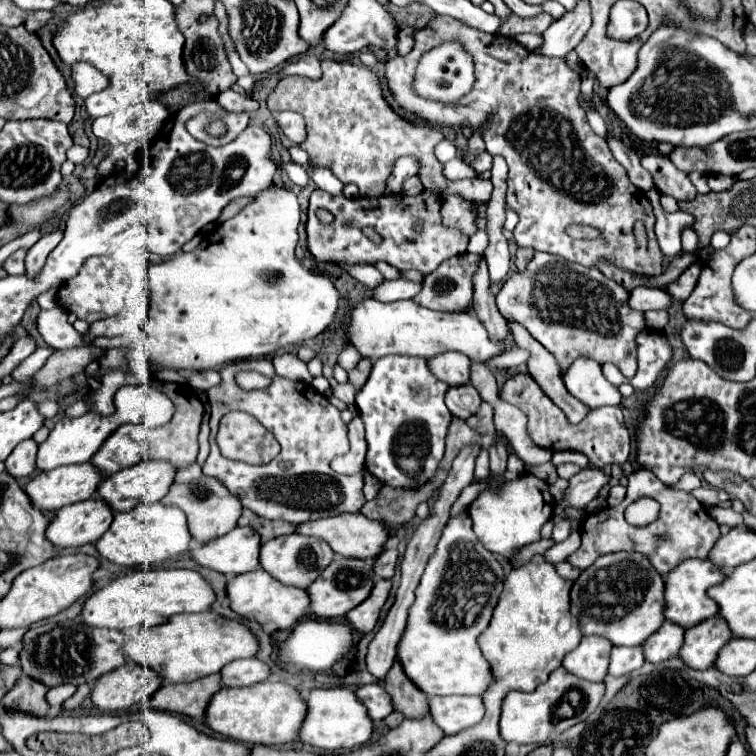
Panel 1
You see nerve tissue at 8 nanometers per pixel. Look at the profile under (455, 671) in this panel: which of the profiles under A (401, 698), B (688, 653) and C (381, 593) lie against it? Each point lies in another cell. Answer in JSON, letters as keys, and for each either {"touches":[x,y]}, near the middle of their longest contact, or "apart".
{"A":{"touches":[409,678]},"B":"apart","C":"apart"}

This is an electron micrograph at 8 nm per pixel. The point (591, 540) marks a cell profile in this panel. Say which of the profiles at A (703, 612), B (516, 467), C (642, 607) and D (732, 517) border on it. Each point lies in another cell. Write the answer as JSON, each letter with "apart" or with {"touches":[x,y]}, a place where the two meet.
{"A":{"touches":[684,560]},"B":"apart","C":{"touches":[627,551]},"D":{"touches":[712,517]}}

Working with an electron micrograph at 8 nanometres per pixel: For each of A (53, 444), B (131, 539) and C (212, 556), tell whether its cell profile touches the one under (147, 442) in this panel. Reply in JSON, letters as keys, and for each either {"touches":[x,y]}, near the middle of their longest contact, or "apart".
{"A":{"touches":[103,443]},"B":"apart","C":"apart"}

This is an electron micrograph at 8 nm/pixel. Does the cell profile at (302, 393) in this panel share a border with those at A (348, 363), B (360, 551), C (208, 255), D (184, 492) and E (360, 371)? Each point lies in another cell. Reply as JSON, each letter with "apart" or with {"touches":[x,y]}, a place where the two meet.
{"A":"apart","B":{"touches":[328,516]},"C":{"touches":[244,359]},"D":{"touches":[225,488]},"E":"apart"}

